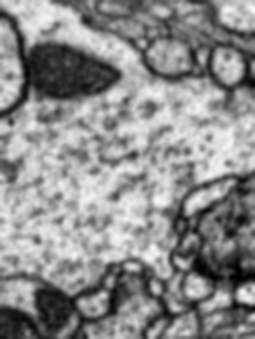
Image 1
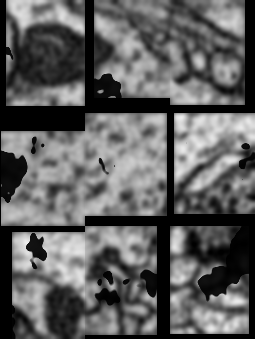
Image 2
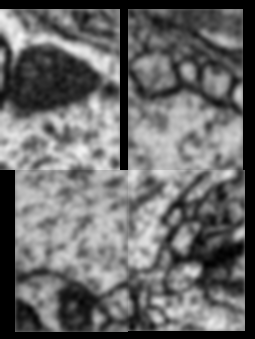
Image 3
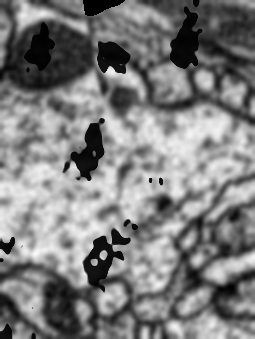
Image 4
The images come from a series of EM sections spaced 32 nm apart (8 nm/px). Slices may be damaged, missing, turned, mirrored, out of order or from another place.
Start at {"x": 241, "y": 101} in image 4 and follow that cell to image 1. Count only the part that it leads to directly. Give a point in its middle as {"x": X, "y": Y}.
{"x": 226, "y": 64}

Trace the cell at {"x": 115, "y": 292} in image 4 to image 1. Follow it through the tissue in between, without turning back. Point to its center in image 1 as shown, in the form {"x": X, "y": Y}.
{"x": 93, "y": 307}

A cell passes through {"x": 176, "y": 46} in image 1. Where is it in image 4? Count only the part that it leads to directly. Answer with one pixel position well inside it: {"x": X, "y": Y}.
{"x": 170, "y": 85}

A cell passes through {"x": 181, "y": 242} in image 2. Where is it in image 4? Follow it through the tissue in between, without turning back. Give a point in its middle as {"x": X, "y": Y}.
{"x": 202, "y": 253}

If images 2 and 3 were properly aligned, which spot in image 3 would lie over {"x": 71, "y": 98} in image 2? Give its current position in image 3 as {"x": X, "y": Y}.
{"x": 65, "y": 122}

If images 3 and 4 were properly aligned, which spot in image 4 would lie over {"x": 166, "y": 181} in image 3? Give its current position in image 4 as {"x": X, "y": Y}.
{"x": 180, "y": 206}

